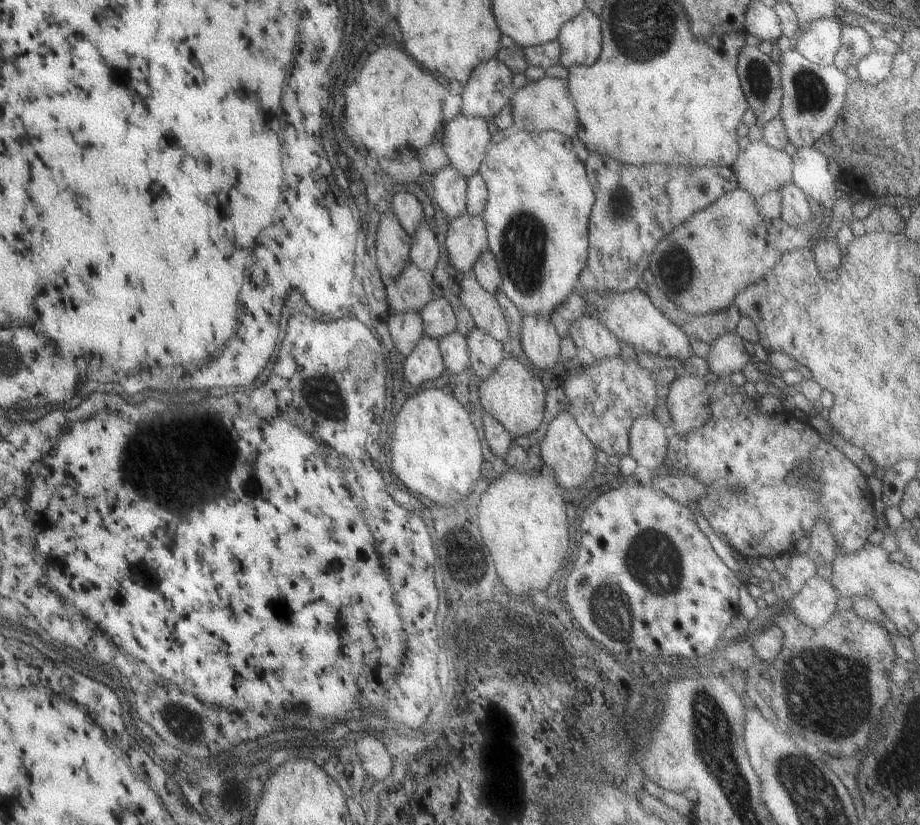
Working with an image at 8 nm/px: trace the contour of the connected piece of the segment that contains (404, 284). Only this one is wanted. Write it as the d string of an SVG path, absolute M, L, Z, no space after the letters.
M411 262L393 280L384 281L386 303L390 312L419 312L432 297L431 276Z

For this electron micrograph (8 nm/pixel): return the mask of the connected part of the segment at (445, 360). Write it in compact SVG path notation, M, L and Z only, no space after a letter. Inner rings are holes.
M456 330L437 339L441 351L442 363L449 374L461 374L469 368L466 336L461 336Z

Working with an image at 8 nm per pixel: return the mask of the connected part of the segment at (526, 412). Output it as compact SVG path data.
M505 348L505 358L497 368L482 378L476 388L477 398L483 412L492 416L511 438L531 434L541 424L545 390L538 373L534 373L527 362L510 357Z

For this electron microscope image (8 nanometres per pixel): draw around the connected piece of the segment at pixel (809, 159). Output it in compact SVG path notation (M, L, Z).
M812 146L795 148L792 154L791 184L808 199L815 200L824 209L831 209L838 199L834 179L824 153Z

